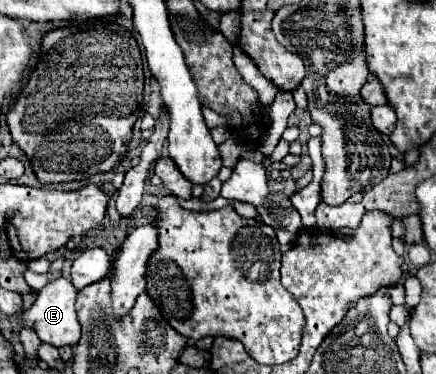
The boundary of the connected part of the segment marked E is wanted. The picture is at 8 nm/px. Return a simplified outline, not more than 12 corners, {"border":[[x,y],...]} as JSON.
{"border":[[50,280],[22,326],[56,348],[80,340],[76,288]]}

